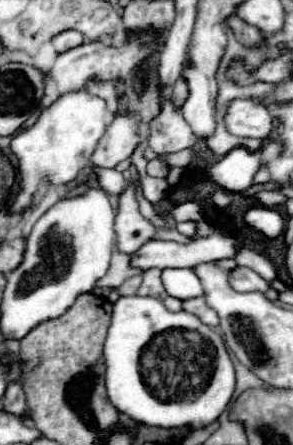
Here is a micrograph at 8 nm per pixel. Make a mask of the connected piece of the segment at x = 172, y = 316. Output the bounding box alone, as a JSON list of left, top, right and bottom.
[104,297,236,429]

